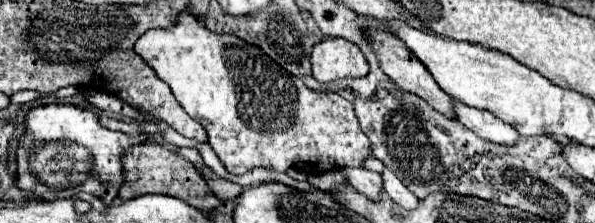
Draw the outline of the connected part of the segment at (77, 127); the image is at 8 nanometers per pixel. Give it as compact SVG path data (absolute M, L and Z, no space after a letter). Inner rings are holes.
M46 104L46 106L34 106L28 114L26 114L26 128L24 134L20 138L20 148L16 150L16 160L18 160L18 180L16 186L20 190L32 192L36 194L40 200L56 200L56 196L60 198L68 198L68 192L48 192L48 188L44 188L44 184L36 184L36 180L32 180L32 176L28 176L28 160L24 160L24 156L28 156L28 148L32 148L32 144L44 144L44 140L72 140L76 144L84 144L94 160L96 160L96 176L90 176L86 180L86 184L82 184L78 190L90 192L98 198L102 198L104 204L110 204L116 196L118 190L122 186L122 154L126 148L138 144L142 138L146 138L144 134L140 138L132 138L128 134L122 132L114 132L108 128L102 128L98 116L92 110L84 110L80 106L74 104Z

